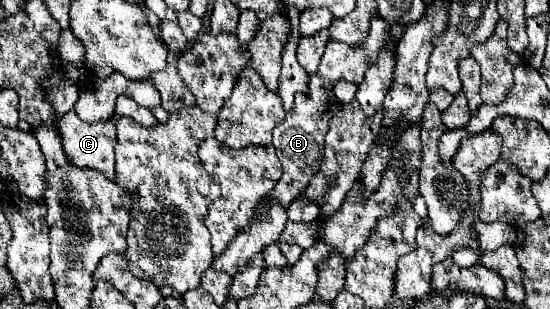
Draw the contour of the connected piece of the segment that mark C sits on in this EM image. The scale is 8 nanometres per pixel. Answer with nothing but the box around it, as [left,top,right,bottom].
[56,112,116,180]

